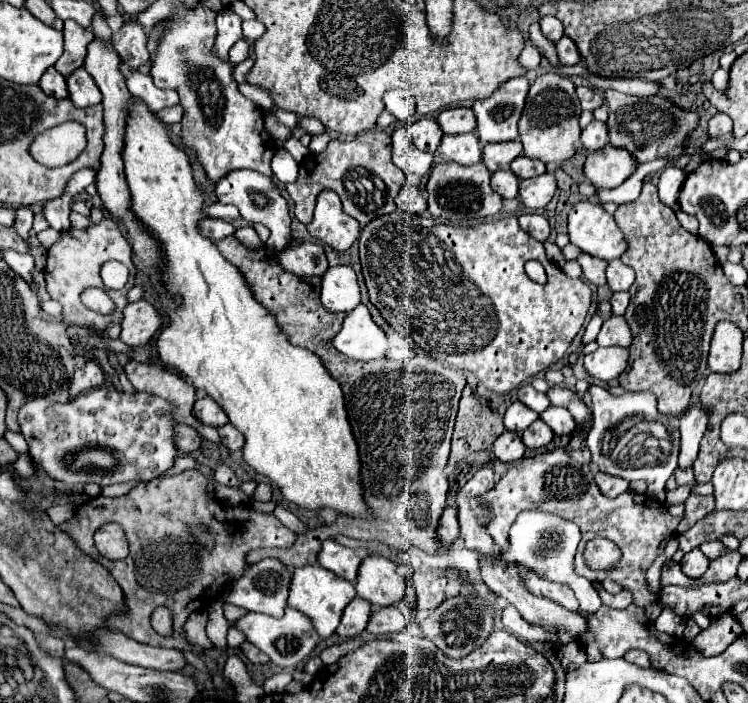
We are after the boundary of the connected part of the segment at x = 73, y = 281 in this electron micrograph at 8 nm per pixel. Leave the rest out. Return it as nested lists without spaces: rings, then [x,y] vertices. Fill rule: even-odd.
[[[104,218],[100,224],[90,224],[84,230],[70,228],[66,232],[62,232],[62,238],[56,244],[52,244],[52,248],[48,250],[48,264],[46,264],[44,272],[46,272],[48,292],[50,292],[52,300],[58,300],[62,304],[62,308],[64,308],[64,322],[66,324],[78,324],[80,328],[92,326],[96,330],[106,330],[106,326],[110,324],[108,316],[92,312],[92,310],[88,310],[80,302],[80,294],[88,286],[100,286],[102,290],[106,290],[108,296],[112,294],[110,298],[116,304],[116,310],[110,314],[112,322],[120,322],[122,320],[122,310],[128,304],[126,302],[126,292],[134,286],[134,276],[136,276],[136,270],[134,270],[134,264],[132,264],[130,256],[132,256],[132,248],[128,244],[128,240],[122,236],[118,224],[114,220],[110,220],[110,218]],[[108,260],[120,260],[130,270],[130,278],[128,278],[128,282],[126,282],[126,286],[122,290],[110,290],[110,288],[106,288],[104,282],[102,282],[102,278],[100,278],[100,268]]]

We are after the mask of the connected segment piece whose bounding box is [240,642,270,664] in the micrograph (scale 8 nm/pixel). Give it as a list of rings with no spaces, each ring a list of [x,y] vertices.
[[[244,642],[242,646],[240,646],[240,652],[250,660],[250,662],[258,662],[258,664],[266,664],[266,662],[270,662],[270,658],[266,658],[266,654],[262,654],[254,644],[250,644],[250,642]]]

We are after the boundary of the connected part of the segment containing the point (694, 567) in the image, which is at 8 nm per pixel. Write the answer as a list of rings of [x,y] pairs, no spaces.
[[[698,548],[692,550],[690,554],[686,554],[686,556],[682,558],[682,562],[680,562],[682,572],[684,572],[688,578],[702,578],[704,572],[708,570],[708,564],[710,564],[710,560],[708,560]]]

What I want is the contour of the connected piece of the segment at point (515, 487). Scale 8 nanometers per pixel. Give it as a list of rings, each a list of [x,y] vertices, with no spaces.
[[[556,448],[554,452],[544,452],[544,454],[538,454],[538,456],[532,456],[532,458],[524,458],[520,460],[518,466],[510,468],[506,472],[506,476],[502,476],[498,480],[498,484],[486,494],[486,498],[482,498],[484,506],[488,510],[492,510],[494,518],[492,522],[488,524],[488,532],[492,534],[494,542],[502,548],[502,552],[506,552],[506,534],[510,530],[510,526],[514,524],[514,518],[522,512],[522,510],[554,510],[556,514],[562,514],[562,518],[570,518],[572,522],[576,522],[580,528],[582,528],[582,550],[586,546],[588,540],[592,538],[608,538],[612,540],[620,552],[622,552],[622,558],[620,562],[612,568],[612,570],[592,570],[584,558],[576,556],[576,572],[584,578],[612,578],[612,580],[618,580],[618,584],[624,586],[624,590],[630,590],[634,594],[634,604],[646,608],[650,604],[656,602],[656,594],[650,594],[650,590],[646,588],[646,580],[644,580],[644,574],[646,570],[652,566],[654,558],[664,550],[666,542],[670,540],[670,536],[676,536],[676,526],[682,518],[674,518],[668,508],[664,504],[660,504],[656,498],[648,498],[648,494],[636,494],[636,492],[624,492],[620,494],[618,498],[614,500],[606,500],[598,486],[594,486],[594,476],[592,476],[592,470],[588,464],[578,464],[576,460],[572,460],[564,448]]]

